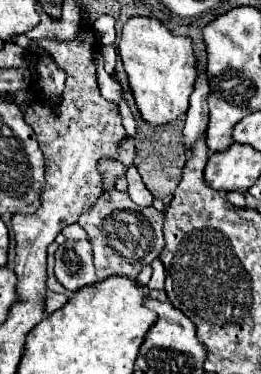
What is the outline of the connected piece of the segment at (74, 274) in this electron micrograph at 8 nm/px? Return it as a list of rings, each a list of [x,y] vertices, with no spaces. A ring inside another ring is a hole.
[[[80,240],[74,244],[64,244],[56,250],[56,280],[70,292],[78,292],[84,286],[98,282],[92,266],[92,244]],[[68,252],[68,254],[66,254]]]

